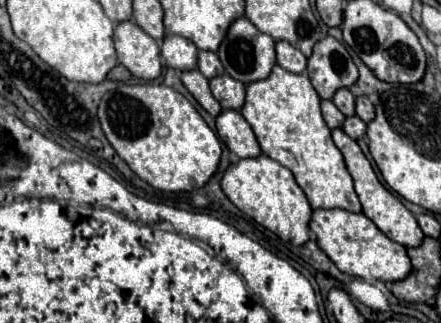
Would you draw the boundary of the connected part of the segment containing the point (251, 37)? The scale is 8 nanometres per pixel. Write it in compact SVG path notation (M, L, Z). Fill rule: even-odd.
M245 16L233 20L233 24L229 26L219 50L217 50L217 56L225 68L225 72L243 82L243 84L249 84L249 82L255 82L255 80L261 80L261 78L267 78L271 68L275 66L275 40L261 32L251 20L247 20Z

